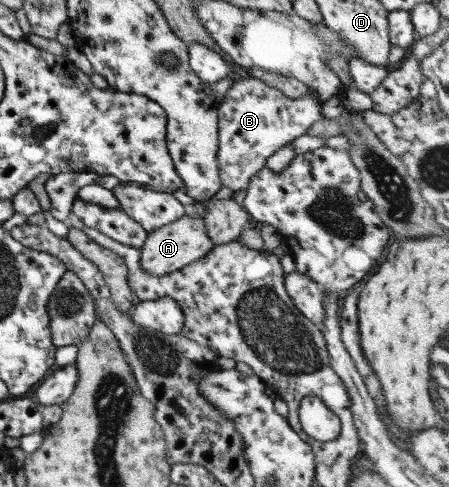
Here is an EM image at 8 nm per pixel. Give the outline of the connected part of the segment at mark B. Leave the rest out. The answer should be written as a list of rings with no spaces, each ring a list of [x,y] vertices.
[[[244,74],[232,78],[231,86],[225,91],[223,99],[217,104],[217,162],[218,162],[218,177],[221,179],[223,187],[213,197],[195,201],[194,204],[186,205],[185,214],[202,214],[205,210],[205,203],[208,200],[215,200],[222,196],[239,197],[242,191],[248,187],[249,177],[253,176],[259,169],[265,167],[265,161],[277,149],[283,145],[291,143],[297,137],[304,135],[314,122],[320,120],[321,116],[321,101],[318,92],[312,88],[307,88],[307,92],[299,98],[285,100],[281,93],[273,87],[268,87],[263,81],[254,79],[248,74]]]

